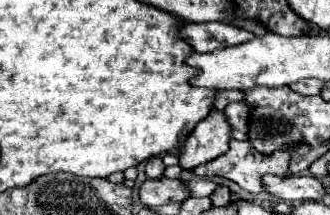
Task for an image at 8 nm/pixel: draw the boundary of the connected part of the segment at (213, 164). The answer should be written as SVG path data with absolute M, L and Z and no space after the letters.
M231 140L229 150L219 158L197 166L193 172L203 178L227 178L239 184L247 192L263 192L261 176L263 174L277 174L285 176L289 170L289 154L275 152L273 156L263 156L249 142Z

